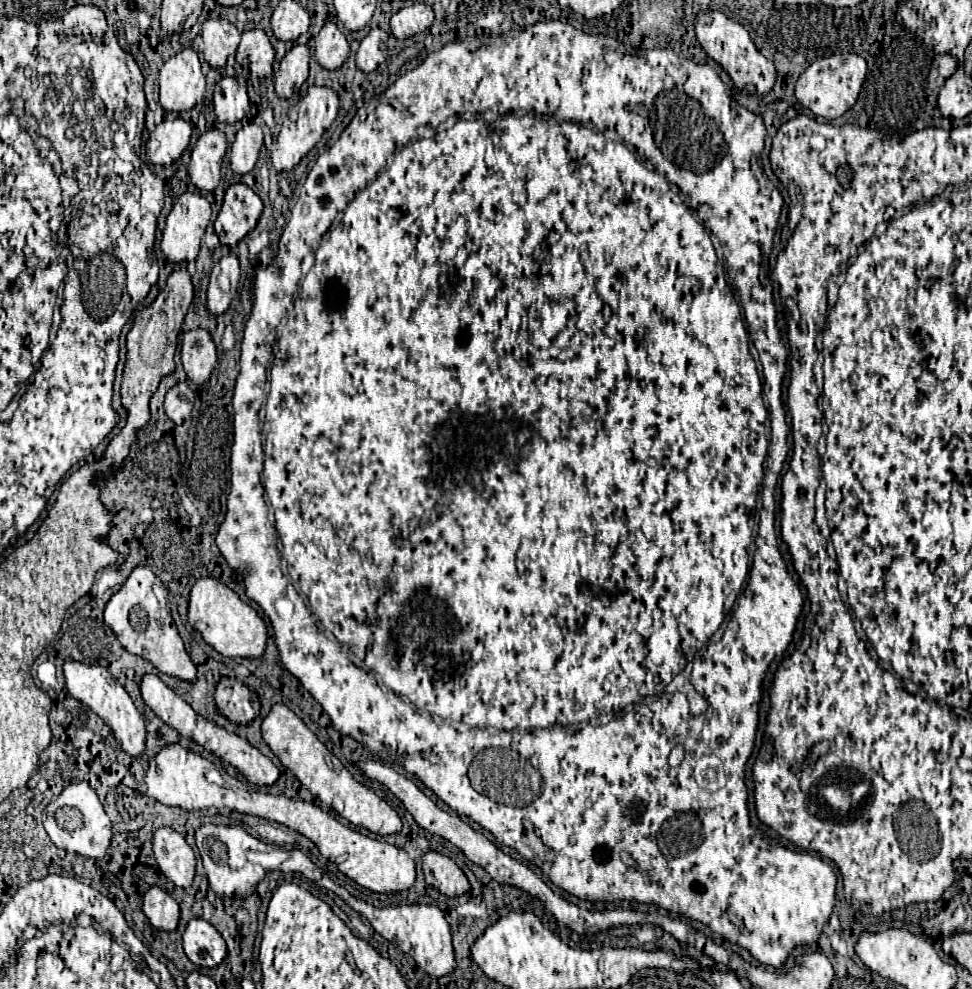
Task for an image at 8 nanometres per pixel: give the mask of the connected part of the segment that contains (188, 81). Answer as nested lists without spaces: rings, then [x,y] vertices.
[[[184,48],[176,56],[168,58],[160,68],[160,104],[166,112],[184,112],[194,108],[206,90],[206,80],[200,68],[198,54],[192,48]]]

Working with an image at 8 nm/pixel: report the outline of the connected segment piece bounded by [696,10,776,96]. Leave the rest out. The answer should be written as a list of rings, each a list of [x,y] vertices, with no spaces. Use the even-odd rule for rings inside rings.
[[[718,10],[700,12],[696,16],[696,36],[698,36],[700,46],[706,50],[706,54],[710,58],[714,58],[728,72],[728,76],[732,78],[732,82],[740,90],[746,88],[746,86],[752,86],[758,96],[762,96],[762,94],[766,94],[766,92],[772,90],[772,86],[776,82],[774,62],[766,60],[760,54],[760,50],[754,46],[750,34],[748,34],[748,30],[740,22],[728,18],[726,14],[722,14]]]

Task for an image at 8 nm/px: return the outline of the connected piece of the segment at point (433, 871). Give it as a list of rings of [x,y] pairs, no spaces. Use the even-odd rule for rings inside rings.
[[[426,852],[422,856],[422,870],[426,876],[426,884],[434,886],[446,896],[460,896],[470,888],[468,878],[456,866],[456,862],[438,852]]]

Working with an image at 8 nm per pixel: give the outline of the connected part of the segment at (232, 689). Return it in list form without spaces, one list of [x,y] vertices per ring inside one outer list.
[[[220,678],[214,700],[220,714],[236,724],[250,724],[260,712],[258,694],[236,678]]]

